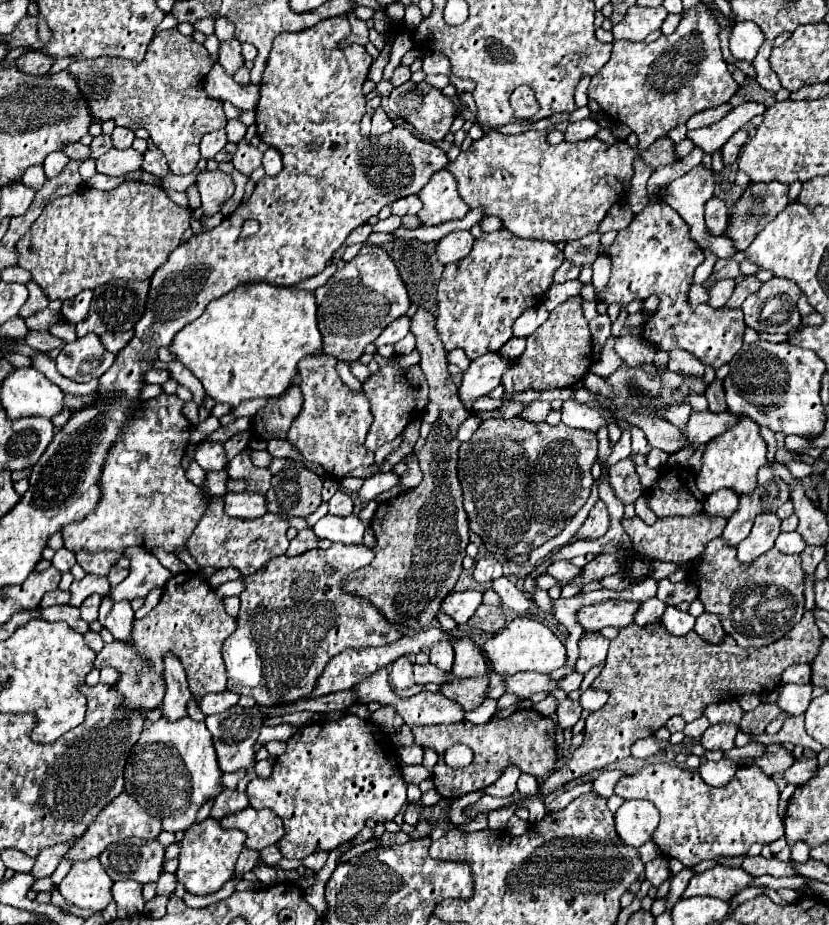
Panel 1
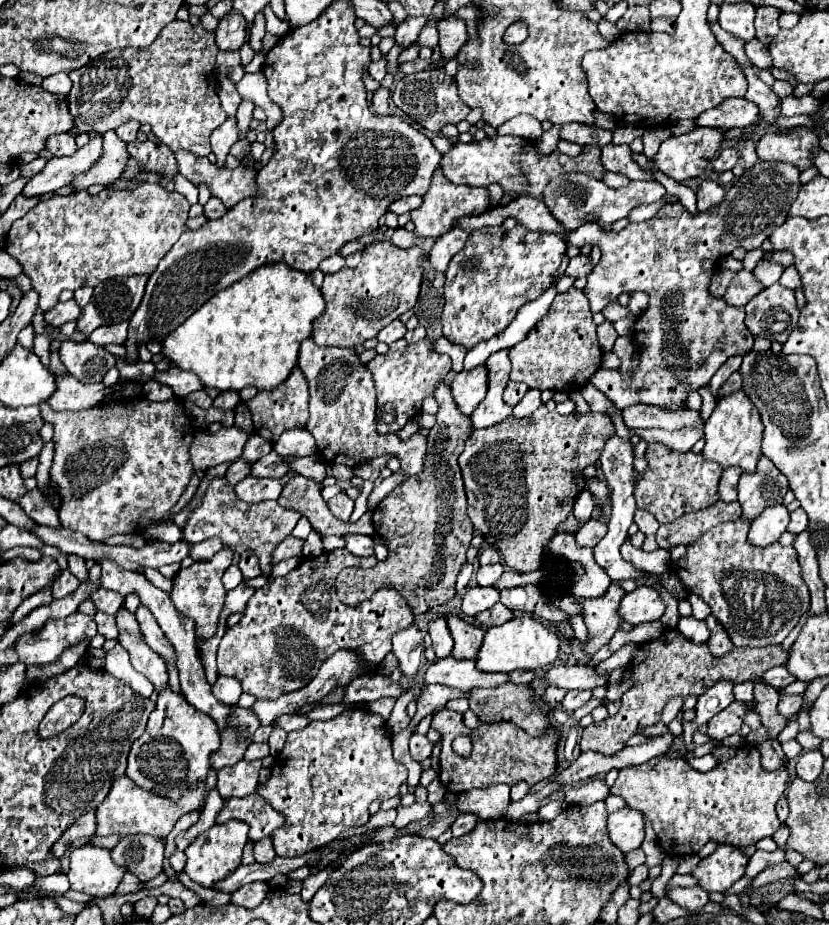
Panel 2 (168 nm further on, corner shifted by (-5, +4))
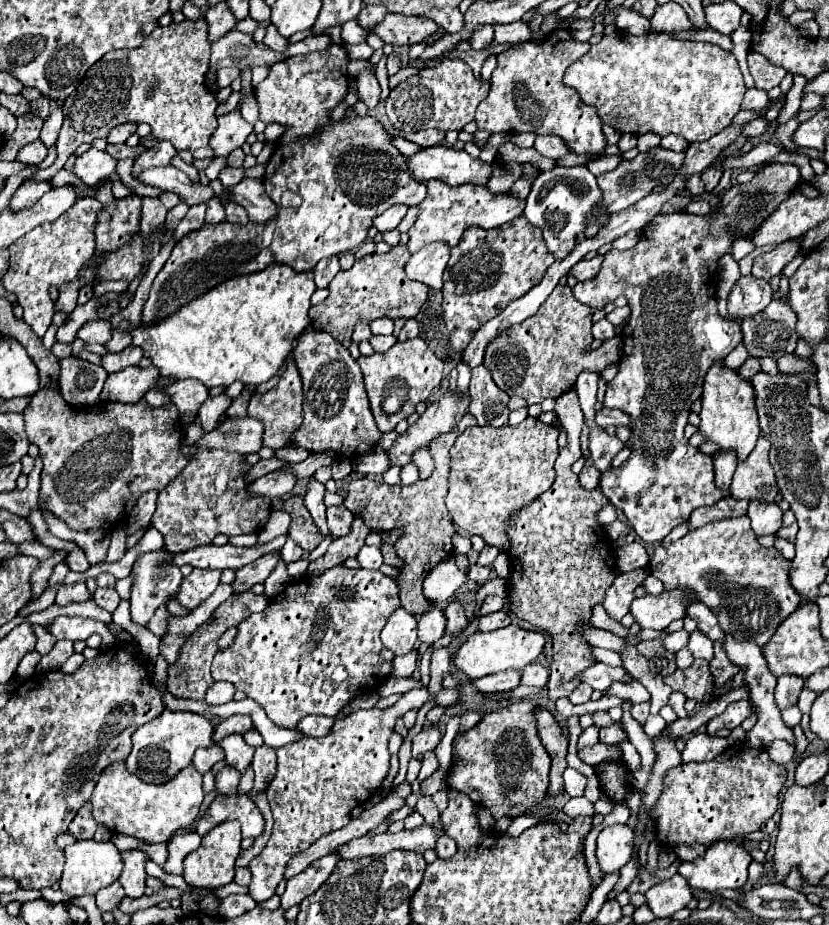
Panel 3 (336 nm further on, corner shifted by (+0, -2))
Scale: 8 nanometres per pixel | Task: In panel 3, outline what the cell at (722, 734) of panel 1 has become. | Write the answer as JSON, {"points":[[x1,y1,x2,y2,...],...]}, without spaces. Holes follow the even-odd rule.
{"points":[[748,700,732,702,732,704,724,710,724,714,720,714,720,716,716,716,716,718,712,718,712,720,708,722,706,734,708,734,708,736,716,736,716,732,722,730,722,728,732,730,732,728,740,726,742,720,748,718,748,716,750,716,750,702,748,702]]}

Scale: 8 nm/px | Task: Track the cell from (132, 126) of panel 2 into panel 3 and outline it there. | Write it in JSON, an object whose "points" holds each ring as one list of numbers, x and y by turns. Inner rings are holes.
{"points":[[122,124,122,126,116,126,110,134,108,134,108,144,122,144,126,142,132,134,136,132,136,124]]}

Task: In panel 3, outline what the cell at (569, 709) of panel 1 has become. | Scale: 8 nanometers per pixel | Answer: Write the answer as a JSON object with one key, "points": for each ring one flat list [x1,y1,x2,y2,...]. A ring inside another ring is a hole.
{"points":[[580,684,580,686,568,696,568,700,570,700,572,704,584,704,584,702,590,700,590,694,592,694,592,688,590,688,588,684]]}

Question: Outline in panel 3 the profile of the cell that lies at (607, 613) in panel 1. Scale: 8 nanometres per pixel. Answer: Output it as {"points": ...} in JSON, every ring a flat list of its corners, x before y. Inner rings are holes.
{"points":[[672,590,662,596,642,596,634,598,630,606,630,614,640,624,640,628,664,630,670,622,686,616,686,602,696,600,688,590]]}

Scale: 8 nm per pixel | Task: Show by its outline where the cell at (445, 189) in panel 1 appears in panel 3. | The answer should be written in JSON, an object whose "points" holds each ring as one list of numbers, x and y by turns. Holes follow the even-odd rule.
{"points":[[428,180,428,196,424,198,424,202,418,204,418,218,410,228,408,250,410,254,414,254,426,244,436,240,456,246,466,228,470,226,480,226,486,230,496,228,518,218,522,210,524,210,524,200,512,198,510,194,492,194,486,186,478,186,478,184,448,186,442,180]]}

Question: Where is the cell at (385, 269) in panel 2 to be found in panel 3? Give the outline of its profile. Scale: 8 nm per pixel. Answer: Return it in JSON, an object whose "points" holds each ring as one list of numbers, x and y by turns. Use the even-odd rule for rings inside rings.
{"points":[[404,244,394,246,388,254,370,254,354,262,350,270,340,270,330,282,330,296,310,308,310,328,328,332,334,340,350,340,354,326,360,322,370,324,376,318,390,316,414,318,428,296,428,286,414,282,406,276,404,266,410,260,410,252]]}

